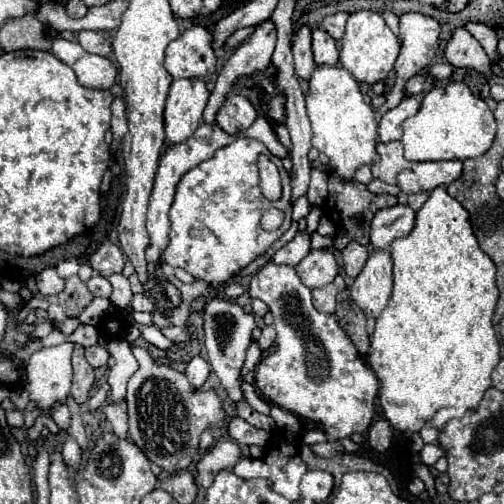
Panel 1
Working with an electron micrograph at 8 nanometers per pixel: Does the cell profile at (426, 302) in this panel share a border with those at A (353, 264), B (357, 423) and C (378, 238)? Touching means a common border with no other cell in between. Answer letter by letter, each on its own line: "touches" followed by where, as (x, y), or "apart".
A: apart
B: touches (375, 375)
C: touches (407, 234)

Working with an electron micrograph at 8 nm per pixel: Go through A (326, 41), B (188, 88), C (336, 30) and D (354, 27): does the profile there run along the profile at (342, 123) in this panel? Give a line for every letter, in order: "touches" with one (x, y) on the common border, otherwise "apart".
A: touches (326, 63)
B: apart
C: apart
D: touches (349, 72)

